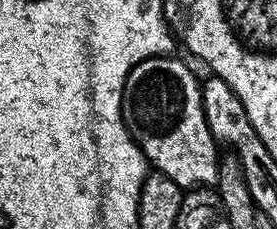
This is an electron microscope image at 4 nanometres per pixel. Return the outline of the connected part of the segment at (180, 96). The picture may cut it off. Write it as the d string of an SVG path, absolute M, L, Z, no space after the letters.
M169 54L166 56L151 56L142 62L138 62L134 66L134 70L130 70L130 74L126 78L126 86L124 87L124 101L122 102L122 114L124 115L124 125L127 126L129 134L132 136L132 141L144 151L144 158L155 171L161 172L166 178L170 178L178 187L185 190L194 188L202 188L205 186L215 185L218 174L220 173L220 160L216 156L216 148L218 149L218 142L212 137L212 131L208 129L206 122L206 114L202 106L202 94L200 89L202 87L201 81L196 81L196 76L183 64L180 60L175 60L175 55Z

